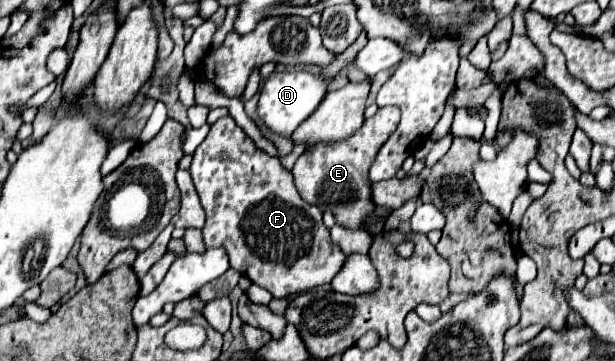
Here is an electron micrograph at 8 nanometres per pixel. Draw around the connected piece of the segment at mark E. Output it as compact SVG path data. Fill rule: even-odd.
M384 106L362 124L358 134L350 136L346 142L338 142L338 146L318 146L318 150L302 154L292 168L294 184L300 196L320 210L334 212L336 224L348 230L366 230L368 224L374 224L374 212L378 206L372 200L372 182L368 178L368 172L376 160L378 150L398 128L398 122L400 110L396 106Z

